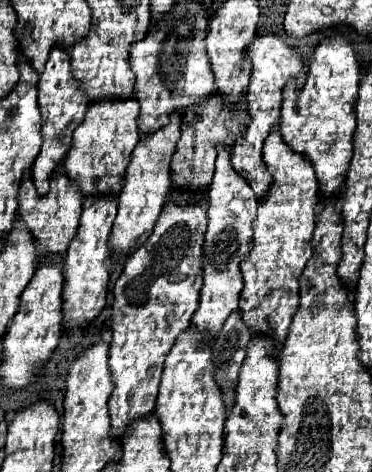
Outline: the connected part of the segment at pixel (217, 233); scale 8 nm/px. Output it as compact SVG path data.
M218 146L218 158L216 158L216 172L212 186L208 190L208 228L202 244L202 292L200 292L200 306L192 316L192 324L198 328L198 332L204 334L204 342L210 344L222 330L226 318L238 310L238 300L242 292L242 274L240 274L240 262L246 252L250 252L252 242L252 222L256 216L256 196L242 180L242 176L232 168L230 164L230 150L224 146Z

